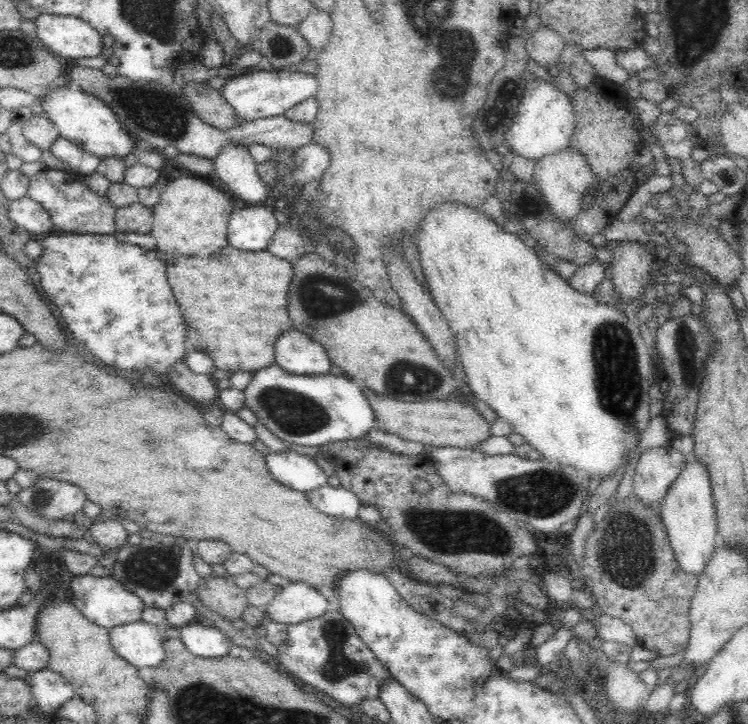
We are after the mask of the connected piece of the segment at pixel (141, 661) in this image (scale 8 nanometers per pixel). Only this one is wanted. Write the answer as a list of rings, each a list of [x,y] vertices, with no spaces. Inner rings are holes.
[[[142,620],[109,629],[112,648],[126,662],[146,673],[164,660],[161,626]]]

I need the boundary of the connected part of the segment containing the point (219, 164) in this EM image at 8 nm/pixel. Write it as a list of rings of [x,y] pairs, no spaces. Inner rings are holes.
[[[224,143],[213,160],[214,172],[230,192],[248,204],[264,204],[268,198],[268,184],[259,179],[257,163],[251,157],[248,146],[242,143]]]

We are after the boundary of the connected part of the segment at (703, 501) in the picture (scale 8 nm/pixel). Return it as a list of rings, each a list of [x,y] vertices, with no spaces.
[[[693,454],[688,455],[680,474],[670,486],[661,500],[661,519],[667,529],[669,543],[680,569],[699,576],[711,559],[715,549],[714,537],[717,533],[716,511],[708,467],[696,461]]]

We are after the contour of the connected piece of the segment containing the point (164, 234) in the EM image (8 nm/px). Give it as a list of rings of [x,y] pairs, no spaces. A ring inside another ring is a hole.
[[[183,174],[168,182],[160,194],[160,200],[151,209],[153,225],[150,234],[157,242],[157,249],[166,252],[168,256],[208,257],[229,245],[226,240],[227,224],[232,214],[229,194],[213,188],[202,178],[186,177]]]

